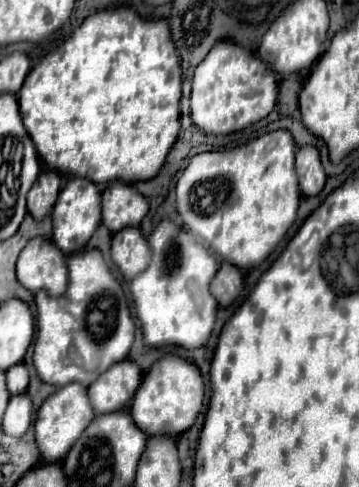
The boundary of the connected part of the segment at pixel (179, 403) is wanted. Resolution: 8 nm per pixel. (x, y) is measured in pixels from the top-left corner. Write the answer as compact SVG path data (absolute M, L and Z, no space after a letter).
M168 355L162 357L158 363L154 363L150 371L144 375L144 381L134 395L130 411L134 423L138 423L140 431L144 431L148 437L154 435L178 437L194 425L198 413L202 411L202 405L204 405L204 383L196 365L180 357Z

